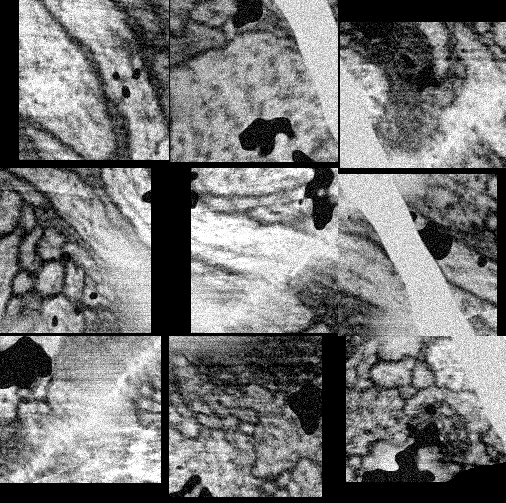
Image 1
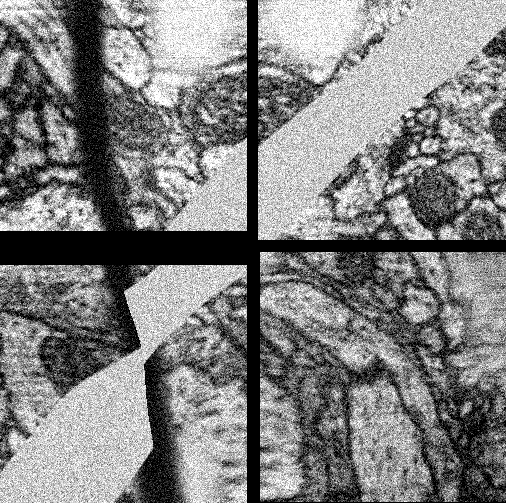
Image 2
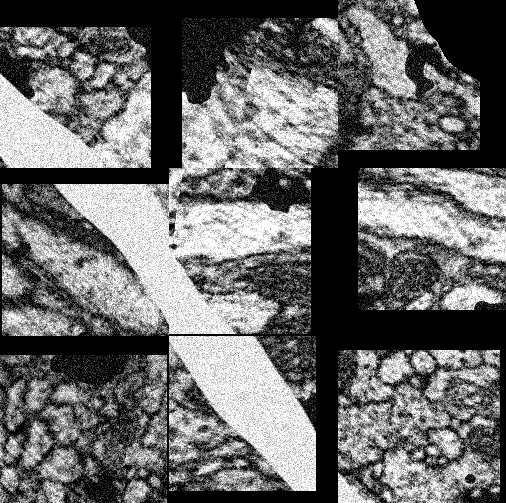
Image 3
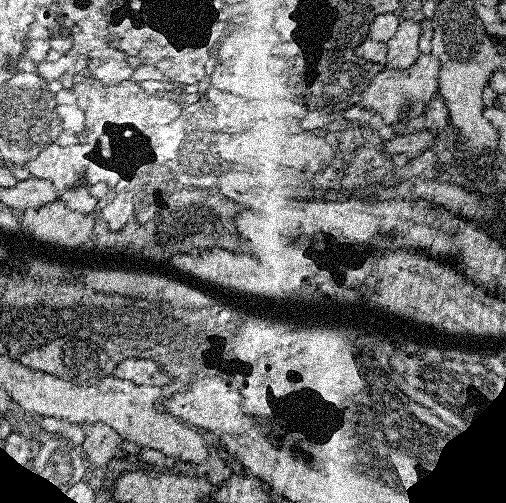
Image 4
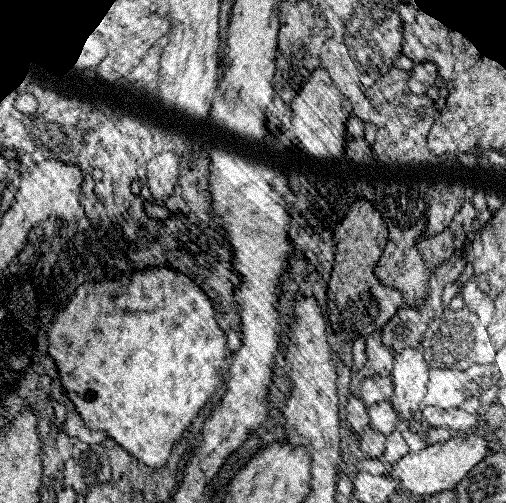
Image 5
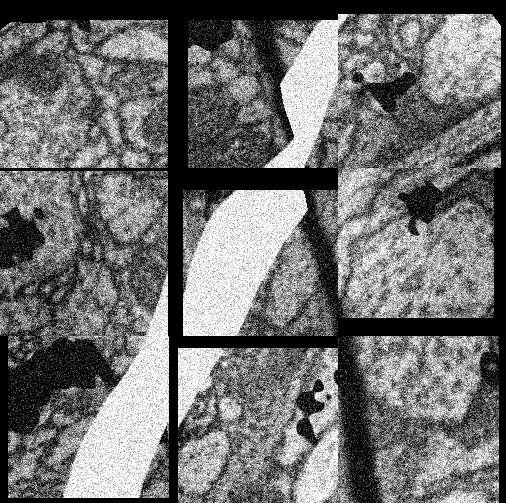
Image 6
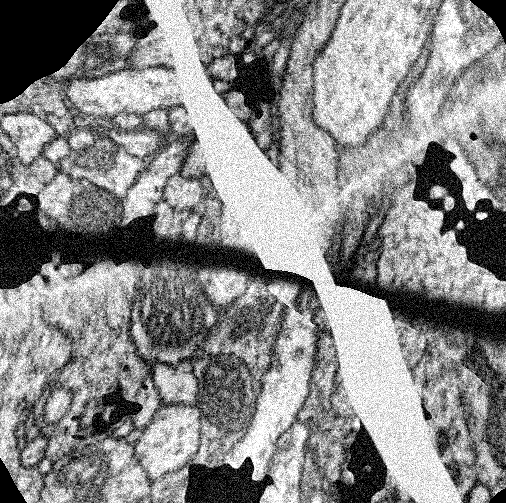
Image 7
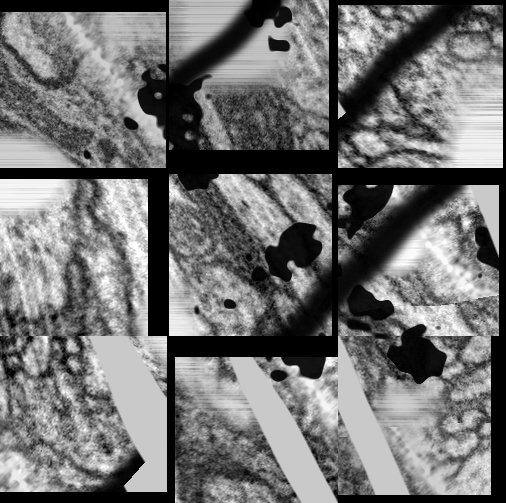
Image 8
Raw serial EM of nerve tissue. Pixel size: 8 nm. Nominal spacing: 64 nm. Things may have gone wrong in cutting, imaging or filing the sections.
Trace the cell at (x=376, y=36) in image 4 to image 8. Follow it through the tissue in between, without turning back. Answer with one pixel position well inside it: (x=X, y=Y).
(x=433, y=388)

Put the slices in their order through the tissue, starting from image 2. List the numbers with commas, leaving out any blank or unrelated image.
2, 7, 5, 1, 3, 8, 6, 4

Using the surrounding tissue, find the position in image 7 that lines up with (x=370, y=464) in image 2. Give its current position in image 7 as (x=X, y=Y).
(x=377, y=85)

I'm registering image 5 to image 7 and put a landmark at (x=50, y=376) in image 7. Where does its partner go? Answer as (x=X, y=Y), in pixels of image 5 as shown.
(x=438, y=130)

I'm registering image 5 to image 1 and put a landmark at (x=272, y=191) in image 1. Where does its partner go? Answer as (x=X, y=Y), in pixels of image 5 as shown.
(x=198, y=290)

